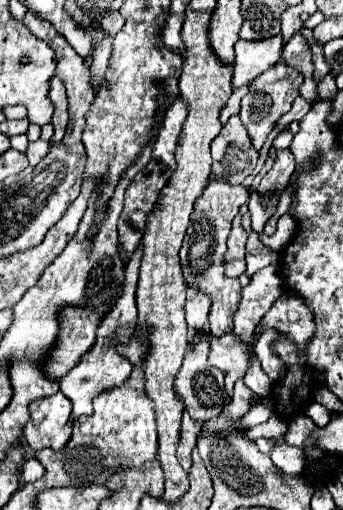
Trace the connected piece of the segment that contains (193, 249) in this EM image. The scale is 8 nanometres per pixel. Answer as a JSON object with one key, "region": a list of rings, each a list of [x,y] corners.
{"region":[[[211,180],[203,188],[201,196],[197,198],[197,204],[193,208],[193,216],[191,216],[191,222],[189,222],[181,252],[179,252],[185,282],[189,286],[203,290],[213,300],[213,306],[209,312],[209,332],[213,336],[223,336],[223,334],[233,332],[233,316],[235,316],[235,312],[239,308],[239,300],[241,300],[241,284],[239,284],[239,280],[225,278],[223,254],[227,250],[225,242],[227,242],[227,236],[231,230],[231,220],[239,212],[239,206],[247,204],[247,202],[249,202],[247,188],[235,186],[229,182],[221,182],[221,180]]]}

